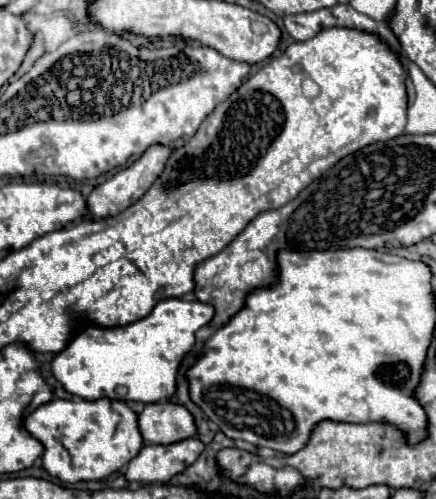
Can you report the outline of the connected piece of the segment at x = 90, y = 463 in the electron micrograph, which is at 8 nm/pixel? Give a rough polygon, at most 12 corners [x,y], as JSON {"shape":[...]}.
{"shape":[[53,400],[25,418],[43,468],[103,480],[143,448],[121,400]]}

